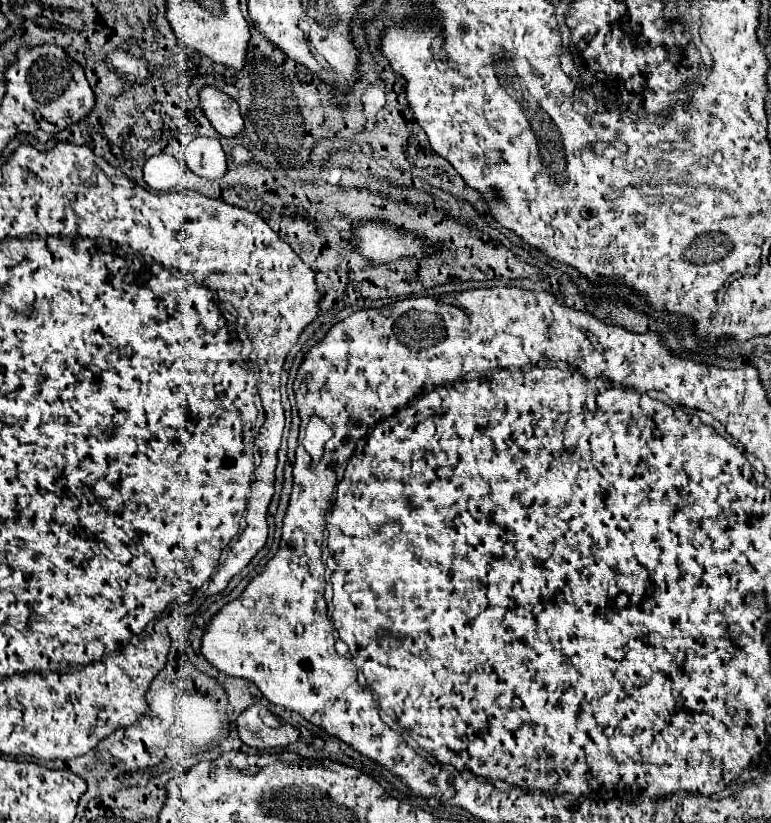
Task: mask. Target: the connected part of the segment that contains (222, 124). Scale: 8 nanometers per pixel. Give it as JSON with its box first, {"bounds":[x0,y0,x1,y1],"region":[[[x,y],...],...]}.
{"bounds":[200,87,244,139],"region":[[[204,87],[200,91],[200,105],[204,115],[220,135],[232,139],[244,129],[238,105],[226,93],[220,93],[214,87]]]}

